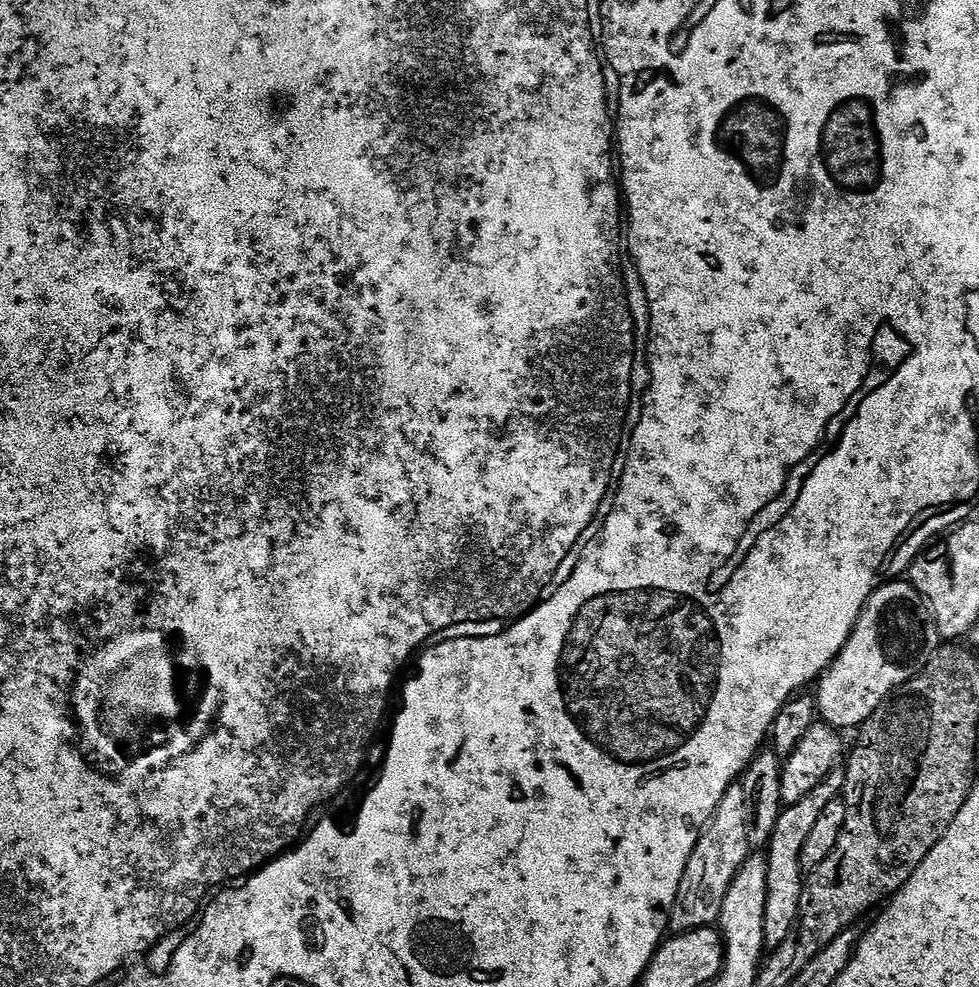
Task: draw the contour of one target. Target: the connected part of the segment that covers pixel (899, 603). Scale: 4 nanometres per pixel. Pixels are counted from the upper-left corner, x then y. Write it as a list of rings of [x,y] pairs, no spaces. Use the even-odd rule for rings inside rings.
[[[897,578],[887,584],[883,584],[873,592],[864,606],[864,611],[860,613],[858,622],[854,626],[846,646],[840,648],[836,653],[834,662],[817,683],[816,697],[819,719],[834,729],[859,729],[872,717],[880,705],[886,702],[906,681],[912,680],[915,676],[914,668],[905,669],[896,662],[890,662],[884,652],[882,636],[933,636],[934,638],[940,636],[936,620],[932,616],[932,609],[928,607],[928,601],[917,590],[916,585],[907,579]]]

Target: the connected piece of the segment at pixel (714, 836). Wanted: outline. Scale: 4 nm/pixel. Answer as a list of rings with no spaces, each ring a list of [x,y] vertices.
[[[744,769],[738,779],[735,780],[724,792],[720,804],[716,808],[715,814],[709,820],[705,827],[696,850],[692,852],[687,862],[687,869],[684,872],[684,883],[682,898],[682,912],[672,922],[670,926],[675,933],[692,931],[696,928],[711,927],[715,925],[719,919],[722,910],[722,900],[726,892],[736,877],[743,871],[742,866],[748,858],[748,848],[742,842],[733,842],[733,840],[750,840],[753,837],[752,824],[755,822],[756,796],[752,794],[754,788],[744,788],[744,780],[748,778],[748,771]]]

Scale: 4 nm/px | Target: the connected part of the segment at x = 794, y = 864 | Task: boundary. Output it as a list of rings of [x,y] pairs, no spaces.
[[[829,778],[815,786],[810,794],[802,798],[796,805],[785,807],[776,822],[775,831],[770,836],[772,845],[768,848],[768,890],[766,890],[766,938],[768,950],[780,949],[784,940],[791,937],[800,910],[800,895],[802,893],[802,871],[800,855],[803,843],[811,828],[818,822],[819,816],[826,809],[826,804],[837,799],[841,791],[841,781]]]

